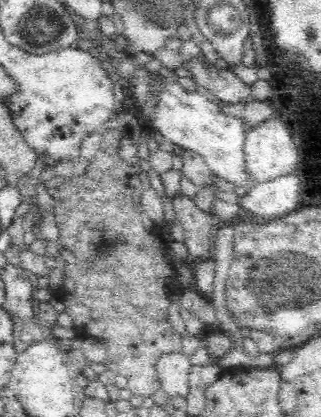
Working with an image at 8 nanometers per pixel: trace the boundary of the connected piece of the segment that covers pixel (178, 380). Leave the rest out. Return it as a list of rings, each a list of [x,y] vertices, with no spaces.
[[[182,352],[165,353],[156,364],[161,391],[169,398],[185,398],[189,392],[189,371],[192,363]]]

